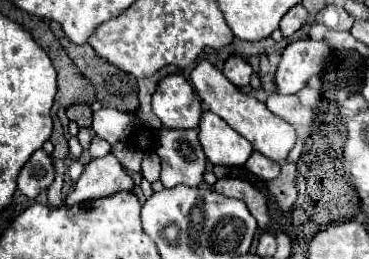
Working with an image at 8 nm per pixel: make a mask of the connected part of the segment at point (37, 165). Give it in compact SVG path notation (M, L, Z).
M37 150L27 164L21 168L17 186L25 198L35 198L41 190L47 190L55 178L55 168L51 156L43 150Z

